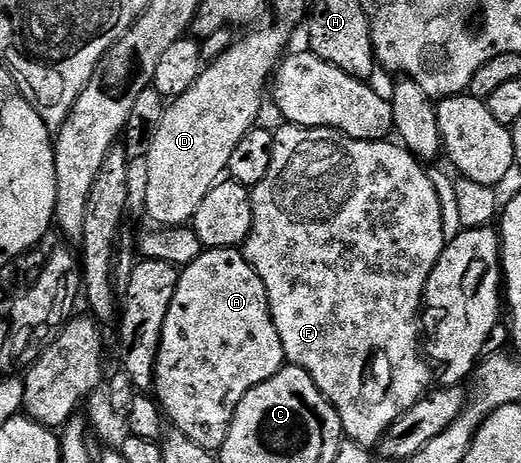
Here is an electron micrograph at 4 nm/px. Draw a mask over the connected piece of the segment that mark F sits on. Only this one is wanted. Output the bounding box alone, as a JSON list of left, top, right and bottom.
[241,123,448,447]

